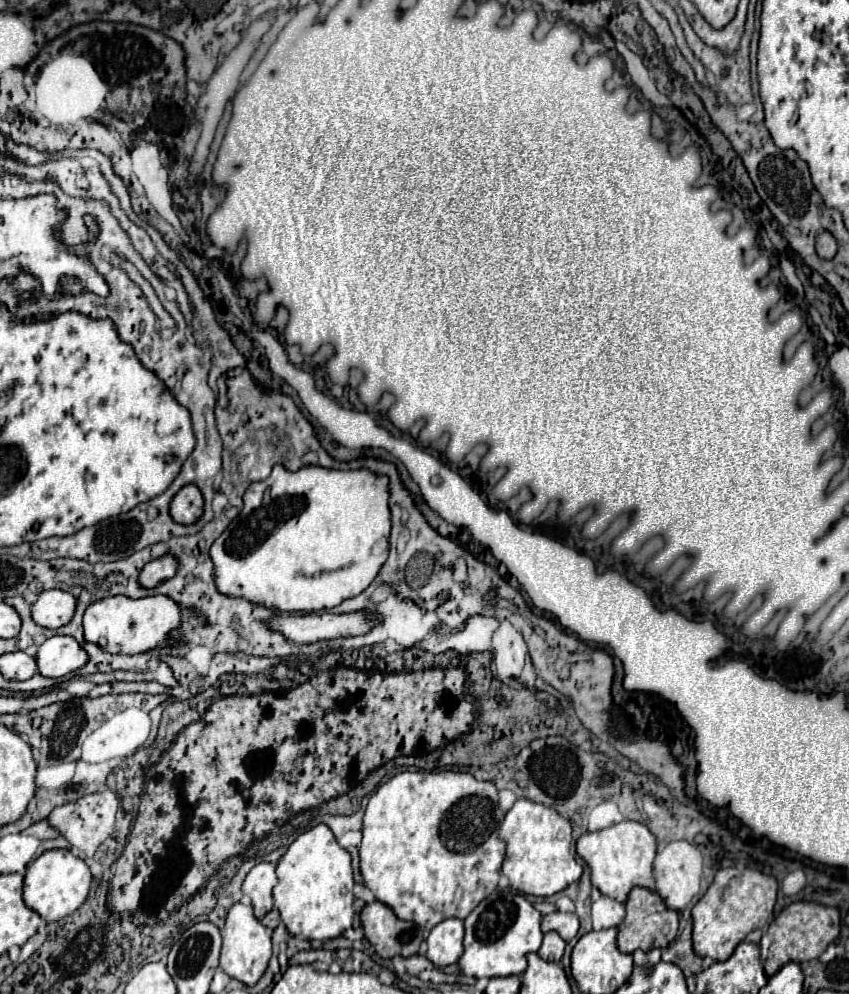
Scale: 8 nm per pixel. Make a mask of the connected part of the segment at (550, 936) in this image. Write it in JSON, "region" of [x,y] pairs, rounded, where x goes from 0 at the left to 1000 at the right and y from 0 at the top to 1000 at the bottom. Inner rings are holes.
{"region":[[[648,937],[648,939],[641,941],[641,947],[638,947],[638,953],[634,955],[634,961],[643,967],[657,969],[664,961],[664,953],[667,953],[664,945],[655,937]]]}

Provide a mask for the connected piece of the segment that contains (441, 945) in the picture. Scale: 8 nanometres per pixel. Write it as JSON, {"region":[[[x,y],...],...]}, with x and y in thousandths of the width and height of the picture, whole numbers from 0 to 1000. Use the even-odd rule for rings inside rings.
{"region":[[[523,925],[518,927],[504,941],[504,959],[502,963],[514,971],[514,973],[525,973],[532,971],[542,965],[547,953],[547,927],[544,925]]]}

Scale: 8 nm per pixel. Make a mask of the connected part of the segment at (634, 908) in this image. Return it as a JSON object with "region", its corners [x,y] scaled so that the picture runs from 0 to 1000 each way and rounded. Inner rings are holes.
{"region":[[[747,892],[737,906],[737,923],[728,931],[728,955],[733,959],[747,959],[749,955],[768,955],[768,953],[784,953],[794,947],[799,939],[799,916],[787,914],[782,904],[759,892]]]}

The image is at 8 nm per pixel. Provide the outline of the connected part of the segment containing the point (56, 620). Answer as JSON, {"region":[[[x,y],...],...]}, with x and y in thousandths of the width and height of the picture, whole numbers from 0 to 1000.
{"region":[[[59,593],[49,595],[45,605],[38,609],[38,623],[57,633],[71,633],[87,621],[90,603],[80,595]]]}

